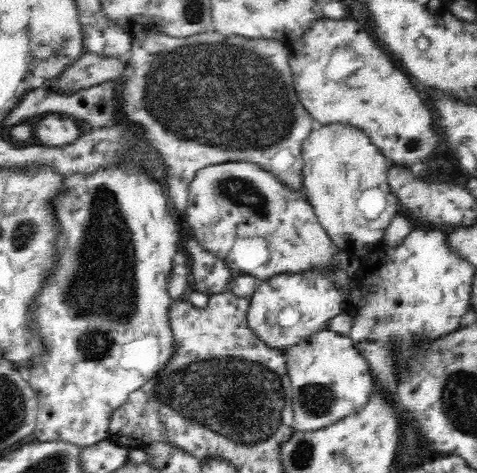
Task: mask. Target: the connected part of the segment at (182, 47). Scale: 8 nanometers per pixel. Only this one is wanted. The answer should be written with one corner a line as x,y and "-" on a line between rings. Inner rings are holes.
216,27
199,32
187,37
173,37
168,33
158,31
144,30
144,34
136,34
134,42
131,44
131,50
128,55
128,72
122,78
123,92
120,97
122,105
120,106
120,118
126,120
140,128
144,128
144,135
148,137
148,143
160,152
160,158
164,164
166,173
165,182
168,183
168,195
172,196
172,203
176,208
186,212
189,184
194,180
197,171
208,168
208,166
218,166
218,164
228,164
228,162
246,162
257,164
261,170
265,170
276,177
289,190
299,192
304,198
308,193
304,188
304,163
301,158
300,144
305,136
312,130
315,120
312,118
310,111
302,105
298,99
292,70
290,70
290,46
278,40
251,39
240,35
226,35
226,33
216,31

